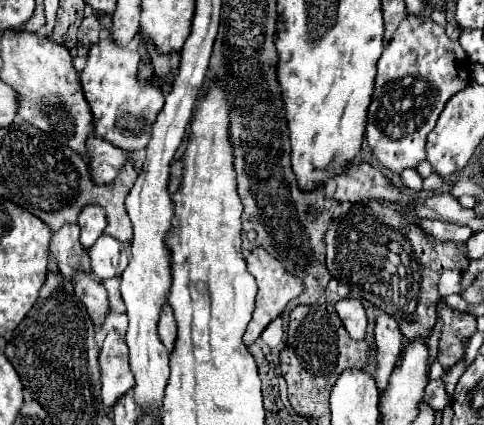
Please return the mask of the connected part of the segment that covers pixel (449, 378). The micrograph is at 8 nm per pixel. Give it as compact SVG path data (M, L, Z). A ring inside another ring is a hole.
M460 361L450 373L446 373L444 375L444 383L446 383L446 392L449 396L449 399L452 400L452 395L454 394L454 387L456 387L456 383L458 383L458 379L462 377L462 373L464 373L464 361Z

